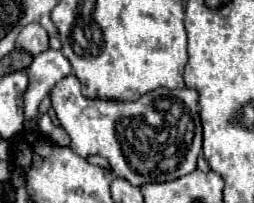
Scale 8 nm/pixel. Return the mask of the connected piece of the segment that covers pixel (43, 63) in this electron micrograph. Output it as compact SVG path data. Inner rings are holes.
M46 50L42 54L38 54L30 68L28 68L28 76L30 76L30 88L24 96L24 114L26 118L38 120L38 104L42 98L46 98L52 90L52 86L62 80L64 76L68 76L72 72L70 62L62 56L60 50Z

